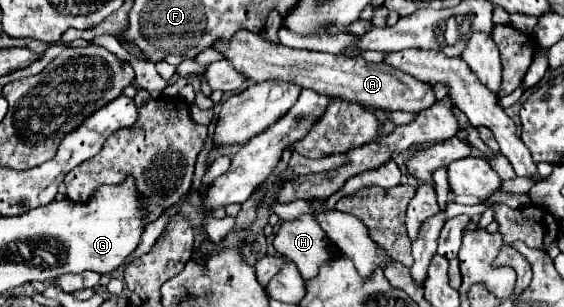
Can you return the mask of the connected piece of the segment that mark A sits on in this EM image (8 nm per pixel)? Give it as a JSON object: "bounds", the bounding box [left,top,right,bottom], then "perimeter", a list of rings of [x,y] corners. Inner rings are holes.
{"bounds":[214,31,436,113],"perimeter":[[[240,31],[234,35],[230,43],[222,41],[216,43],[214,49],[222,51],[224,57],[248,77],[250,83],[262,81],[290,81],[304,89],[312,89],[322,95],[340,97],[348,101],[358,101],[364,107],[378,107],[384,111],[408,111],[420,113],[432,103],[436,103],[434,91],[428,83],[414,79],[400,69],[388,67],[386,63],[368,63],[362,57],[344,57],[344,55],[330,55],[330,53],[312,53],[306,49],[290,49],[284,45],[274,45],[262,35]]]}

